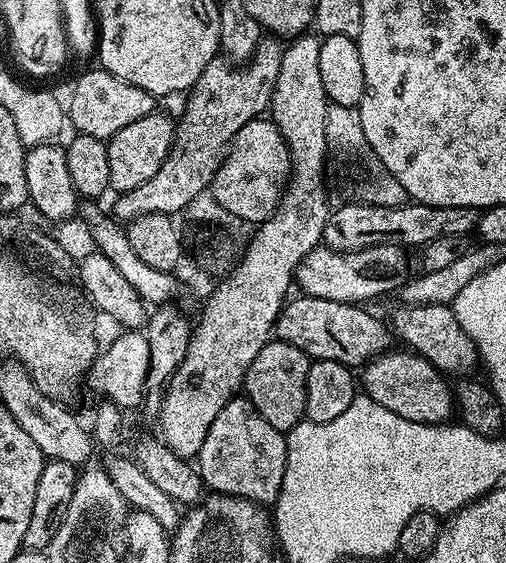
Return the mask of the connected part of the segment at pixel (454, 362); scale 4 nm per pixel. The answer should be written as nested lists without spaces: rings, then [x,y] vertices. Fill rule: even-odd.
[[[407,305],[399,306],[399,309],[389,317],[390,327],[393,329],[394,335],[404,340],[408,349],[414,350],[418,355],[424,356],[437,371],[444,374],[452,374],[451,372],[463,372],[459,374],[467,374],[474,364],[480,363],[479,352],[475,349],[475,343],[469,338],[469,334],[465,334],[465,330],[461,330],[461,326],[455,317],[454,307],[448,305]]]

